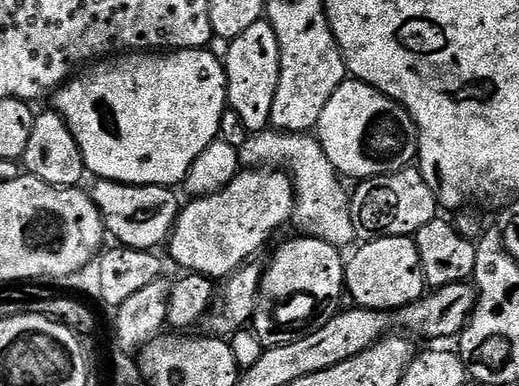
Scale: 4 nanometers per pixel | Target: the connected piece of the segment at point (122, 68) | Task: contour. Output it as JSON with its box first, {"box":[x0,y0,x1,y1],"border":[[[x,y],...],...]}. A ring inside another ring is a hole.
{"box":[54,49,228,187],"border":[[[208,49],[169,50],[167,53],[124,53],[89,66],[55,92],[54,110],[74,133],[82,149],[84,166],[96,179],[119,183],[171,187],[183,184],[198,153],[217,142],[220,122],[228,107],[224,64]]]}

